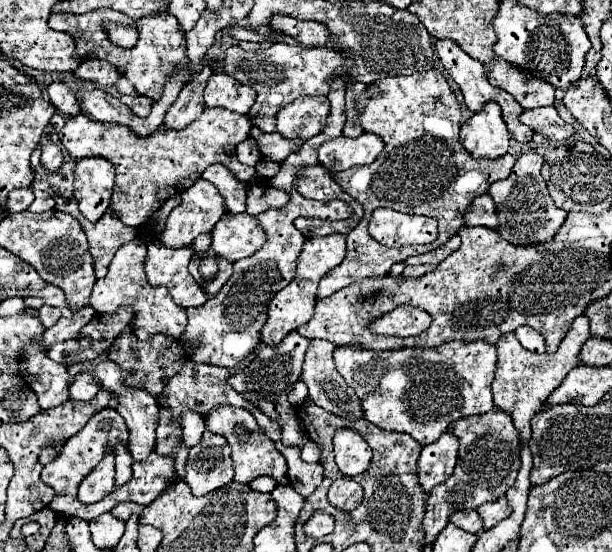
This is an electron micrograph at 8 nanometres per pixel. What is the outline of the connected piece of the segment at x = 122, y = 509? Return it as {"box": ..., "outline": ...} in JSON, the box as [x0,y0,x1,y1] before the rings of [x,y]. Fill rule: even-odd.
{"box":[111,503,143,521],"outline":[[[117,503],[117,507],[113,507],[111,513],[113,513],[117,519],[127,521],[127,519],[129,519],[129,513],[141,515],[141,511],[143,511],[143,507],[137,505],[137,503]]]}

